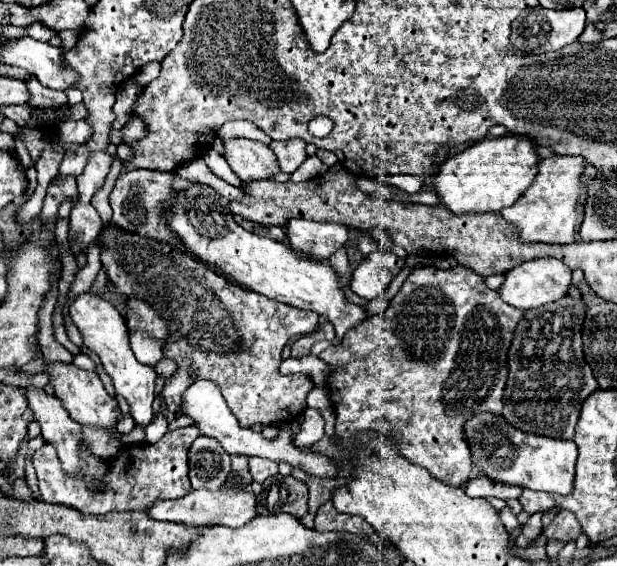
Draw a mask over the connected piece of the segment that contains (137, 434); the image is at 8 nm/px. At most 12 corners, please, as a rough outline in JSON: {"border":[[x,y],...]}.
{"border":[[134,428],[128,436],[118,436],[122,444],[142,444],[144,430]]}

